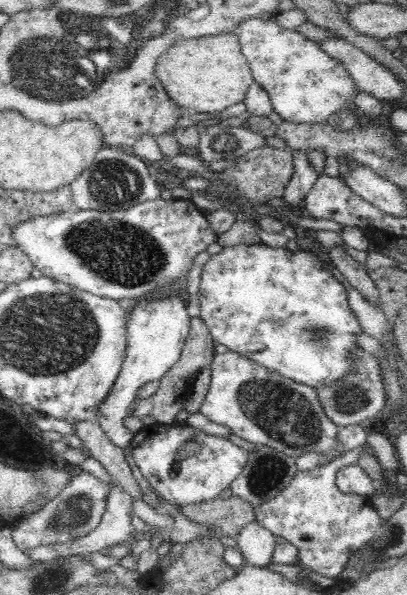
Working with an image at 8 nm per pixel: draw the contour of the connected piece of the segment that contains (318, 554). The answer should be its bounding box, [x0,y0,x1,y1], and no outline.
[254,446,381,578]

